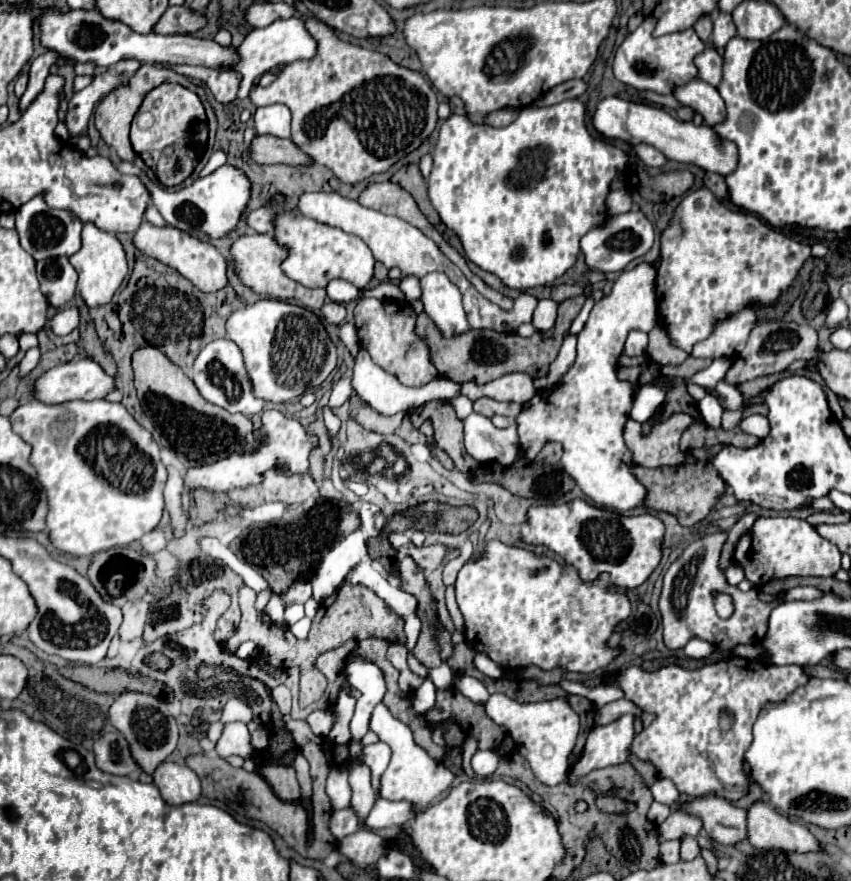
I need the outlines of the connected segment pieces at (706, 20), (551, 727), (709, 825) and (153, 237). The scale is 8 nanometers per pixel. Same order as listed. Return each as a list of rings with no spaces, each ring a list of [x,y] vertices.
[[[702,15],[696,23],[694,23],[694,29],[698,33],[698,37],[702,41],[708,41],[708,37],[712,35],[712,15]]]
[[[502,693],[490,695],[484,705],[492,721],[502,725],[514,739],[516,749],[532,767],[532,773],[544,785],[558,785],[568,777],[568,755],[574,749],[580,721],[566,699],[552,699],[542,703],[518,703]]]
[[[708,795],[708,797],[698,797],[698,799],[690,799],[686,803],[682,803],[680,807],[682,813],[694,815],[704,823],[704,831],[718,843],[724,845],[734,845],[738,841],[742,841],[746,837],[746,811],[738,809],[734,803],[730,803],[728,799],[722,799],[718,795]]]
[[[144,221],[142,227],[136,231],[134,243],[144,255],[154,257],[154,259],[174,267],[178,273],[182,273],[186,279],[190,279],[204,293],[220,291],[228,285],[228,261],[226,261],[226,257],[212,243],[204,243],[204,241],[192,237],[190,233],[184,233],[176,227],[154,227],[148,221]]]

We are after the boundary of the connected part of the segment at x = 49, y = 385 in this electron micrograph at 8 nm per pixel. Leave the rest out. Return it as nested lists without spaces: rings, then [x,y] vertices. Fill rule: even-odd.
[[[80,359],[78,363],[64,363],[64,365],[58,365],[58,367],[46,371],[46,373],[42,373],[36,379],[36,385],[30,393],[30,399],[38,399],[42,403],[58,405],[58,403],[68,403],[68,401],[74,401],[74,399],[82,399],[82,401],[100,399],[112,389],[114,389],[114,379],[110,375],[106,375],[96,361]]]

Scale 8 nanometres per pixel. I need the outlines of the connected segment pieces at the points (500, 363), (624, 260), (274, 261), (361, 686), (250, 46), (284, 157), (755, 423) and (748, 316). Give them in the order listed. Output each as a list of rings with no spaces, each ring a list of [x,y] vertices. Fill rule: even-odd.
[[[580,295],[580,297],[568,299],[566,305],[564,303],[560,305],[558,323],[554,325],[554,333],[548,339],[544,339],[540,331],[536,331],[532,337],[520,337],[516,333],[476,331],[476,329],[470,329],[468,333],[464,333],[460,337],[444,339],[436,331],[434,323],[426,317],[426,313],[420,313],[420,319],[416,319],[416,335],[430,347],[430,361],[434,363],[438,373],[446,379],[456,381],[456,383],[474,381],[476,385],[486,385],[486,383],[490,383],[490,381],[494,381],[506,373],[512,373],[512,371],[522,371],[522,373],[528,373],[530,377],[536,379],[542,373],[546,373],[550,363],[556,359],[560,345],[564,341],[564,335],[568,333],[574,317],[580,313],[584,301],[586,301],[586,295]],[[434,347],[436,347],[436,353],[434,353]]]
[[[628,211],[622,215],[612,215],[602,227],[588,231],[582,237],[580,245],[588,267],[600,273],[608,273],[608,271],[622,271],[632,259],[646,255],[652,249],[654,241],[656,241],[656,231],[652,221],[646,219],[642,211]]]
[[[242,235],[232,245],[232,257],[236,261],[238,275],[244,285],[252,287],[260,295],[268,295],[274,299],[290,299],[296,297],[306,309],[320,309],[326,301],[326,289],[310,289],[294,283],[288,275],[282,275],[282,259],[286,259],[286,247],[282,247],[274,235]]]
[[[350,655],[346,661],[346,679],[348,683],[360,691],[356,701],[356,709],[350,721],[352,739],[362,739],[368,733],[368,721],[372,711],[384,697],[386,681],[382,669],[360,655]]]
[[[292,17],[286,21],[274,21],[272,25],[268,25],[264,29],[252,29],[246,35],[246,39],[236,47],[238,63],[234,63],[234,67],[232,67],[240,75],[240,89],[238,89],[240,99],[248,97],[250,89],[254,87],[254,81],[260,75],[264,75],[266,71],[270,71],[272,67],[288,65],[298,59],[310,59],[314,53],[316,53],[316,41],[306,31],[302,19]]]
[[[258,137],[252,145],[252,157],[260,165],[304,165],[308,167],[312,159],[302,153],[290,139],[278,137]]]
[[[748,415],[748,417],[744,417],[742,423],[740,423],[740,429],[744,433],[748,433],[748,435],[756,435],[758,439],[764,439],[768,435],[768,431],[770,431],[768,419],[764,415]]]
[[[742,307],[742,311],[736,311],[734,315],[728,315],[726,319],[718,319],[714,323],[714,331],[708,339],[702,343],[696,343],[692,347],[692,357],[702,359],[718,359],[718,357],[736,357],[748,339],[748,333],[756,325],[756,315],[750,307]]]

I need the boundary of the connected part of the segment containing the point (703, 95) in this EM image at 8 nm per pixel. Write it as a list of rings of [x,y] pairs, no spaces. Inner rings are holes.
[[[694,79],[684,87],[674,89],[674,97],[682,103],[692,107],[696,113],[700,113],[706,121],[706,125],[718,125],[726,121],[726,105],[724,99],[718,95],[718,89],[702,79]]]

